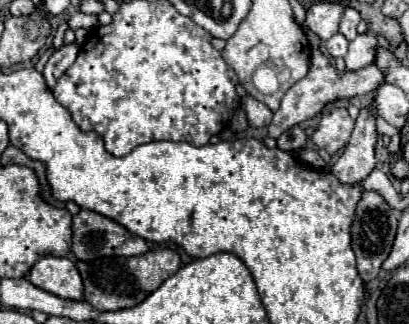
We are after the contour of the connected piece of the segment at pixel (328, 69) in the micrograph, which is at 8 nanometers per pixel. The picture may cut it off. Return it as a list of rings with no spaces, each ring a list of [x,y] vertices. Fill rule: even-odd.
[[[313,50],[313,54],[311,54],[311,66],[309,66],[307,76],[303,80],[299,80],[297,84],[293,84],[285,92],[279,110],[275,112],[271,124],[267,126],[269,128],[269,136],[271,138],[279,138],[291,126],[301,124],[301,122],[305,122],[309,118],[315,118],[327,104],[331,104],[335,100],[343,100],[343,98],[351,100],[355,96],[363,96],[367,92],[373,92],[373,88],[377,88],[377,84],[381,84],[381,82],[383,82],[383,76],[381,76],[381,72],[377,72],[375,64],[369,64],[369,66],[361,68],[361,72],[345,72],[339,78],[335,66],[331,64],[331,60],[323,58],[321,50]]]

